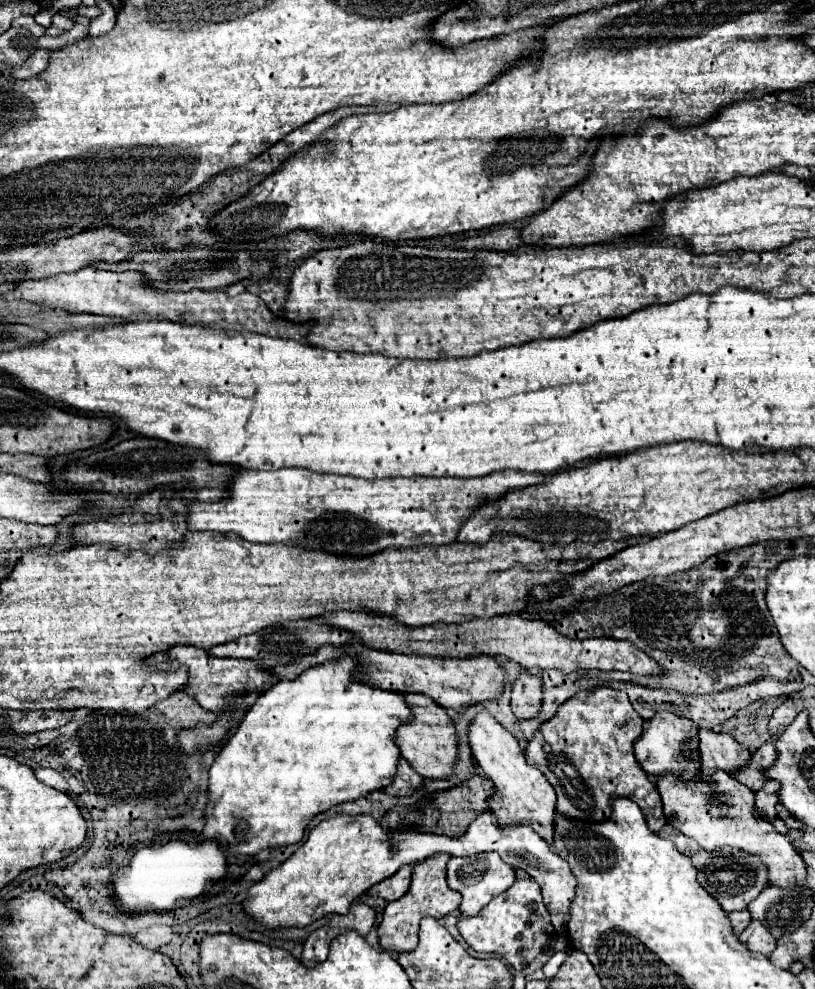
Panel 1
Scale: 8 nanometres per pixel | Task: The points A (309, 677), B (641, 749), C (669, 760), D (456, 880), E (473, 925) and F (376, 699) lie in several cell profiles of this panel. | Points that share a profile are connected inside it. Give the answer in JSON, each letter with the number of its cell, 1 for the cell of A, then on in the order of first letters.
{"A":1,"B":2,"C":2,"D":3,"E":4,"F":1}

